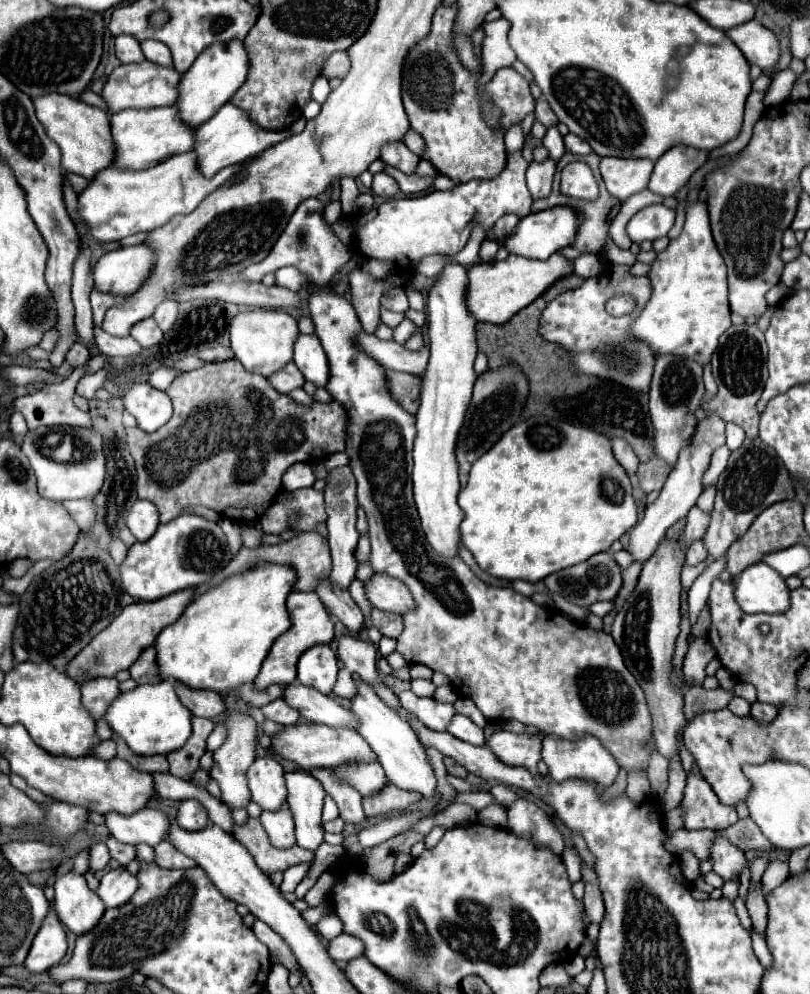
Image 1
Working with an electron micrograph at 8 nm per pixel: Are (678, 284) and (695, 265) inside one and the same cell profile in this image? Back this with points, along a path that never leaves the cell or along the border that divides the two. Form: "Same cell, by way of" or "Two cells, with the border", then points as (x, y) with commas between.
Same cell, by way of (680, 286)

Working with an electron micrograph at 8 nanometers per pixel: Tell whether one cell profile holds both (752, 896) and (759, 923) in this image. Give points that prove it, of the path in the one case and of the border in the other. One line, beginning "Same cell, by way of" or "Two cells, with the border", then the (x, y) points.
Same cell, by way of (758, 910)

